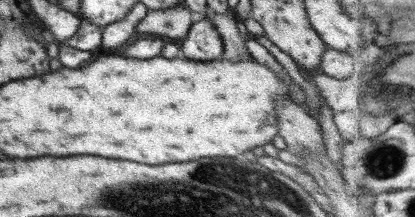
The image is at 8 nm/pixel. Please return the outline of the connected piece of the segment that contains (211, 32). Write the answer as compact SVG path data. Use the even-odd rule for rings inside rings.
M197 17L179 49L186 59L192 61L216 61L224 52L224 43L218 29L212 27L208 19Z

